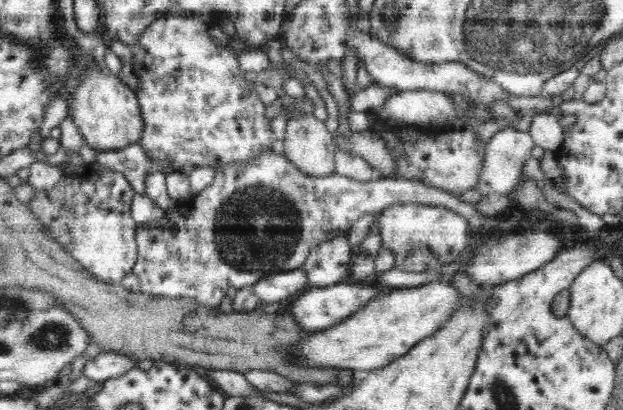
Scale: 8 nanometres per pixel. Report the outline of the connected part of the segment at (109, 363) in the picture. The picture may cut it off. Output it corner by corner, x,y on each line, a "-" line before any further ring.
100,352
96,357
86,359
81,376
94,383
120,377
129,369
138,368
138,362
118,352

